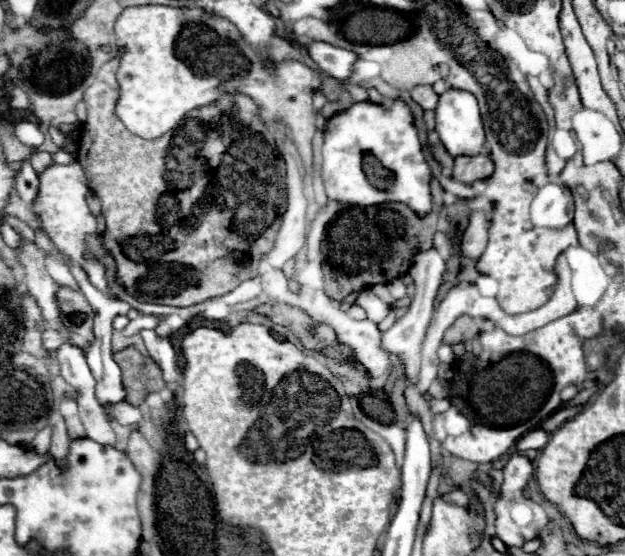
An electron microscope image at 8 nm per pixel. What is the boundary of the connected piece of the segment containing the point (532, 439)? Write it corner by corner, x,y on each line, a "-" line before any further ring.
538,428
538,430
532,430
532,432
524,434
524,436
520,438
520,442
516,444
516,448
518,448
518,452
522,452
522,450
530,450
530,448
542,450
544,444
546,444
546,440
548,440
548,432
542,430
542,428

